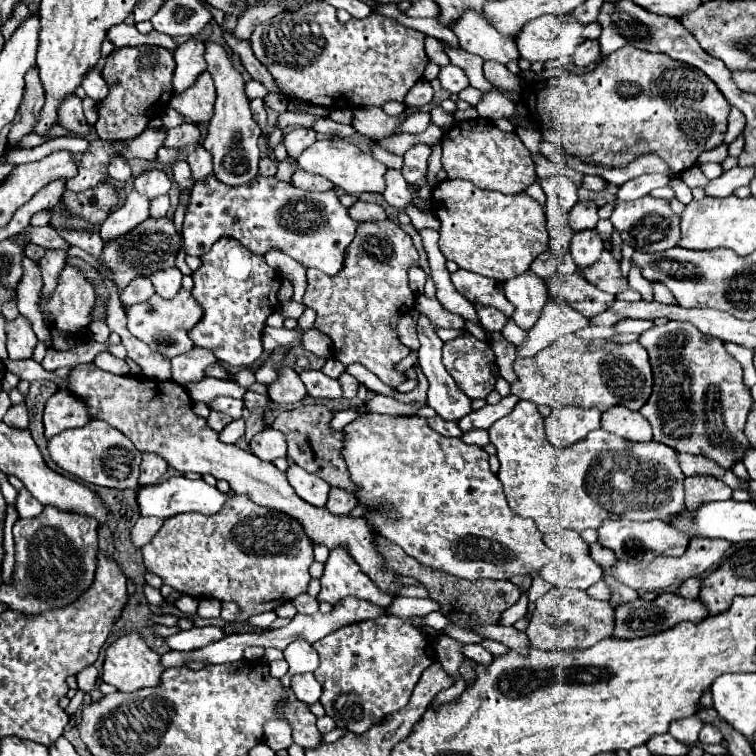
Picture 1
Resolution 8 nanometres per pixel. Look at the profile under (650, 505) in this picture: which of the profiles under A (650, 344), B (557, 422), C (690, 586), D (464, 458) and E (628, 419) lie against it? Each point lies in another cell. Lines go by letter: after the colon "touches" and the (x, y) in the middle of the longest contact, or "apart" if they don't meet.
A: touches (666, 444)
B: touches (570, 444)
C: apart
D: touches (512, 510)
E: touches (623, 437)

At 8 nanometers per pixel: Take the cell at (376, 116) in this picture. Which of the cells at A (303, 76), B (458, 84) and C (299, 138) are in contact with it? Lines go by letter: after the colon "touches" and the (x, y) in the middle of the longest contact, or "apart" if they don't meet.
A: touches (367, 105)
B: apart
C: apart

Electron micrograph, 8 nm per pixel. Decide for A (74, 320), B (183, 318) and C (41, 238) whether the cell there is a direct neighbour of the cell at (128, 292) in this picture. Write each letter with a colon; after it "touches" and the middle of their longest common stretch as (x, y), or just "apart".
A: apart
B: touches (141, 302)
C: apart

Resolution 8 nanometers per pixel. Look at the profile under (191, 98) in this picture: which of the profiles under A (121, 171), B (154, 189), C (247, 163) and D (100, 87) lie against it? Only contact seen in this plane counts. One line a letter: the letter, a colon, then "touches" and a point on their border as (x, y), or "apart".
A: apart
B: apart
C: touches (214, 91)
D: apart

